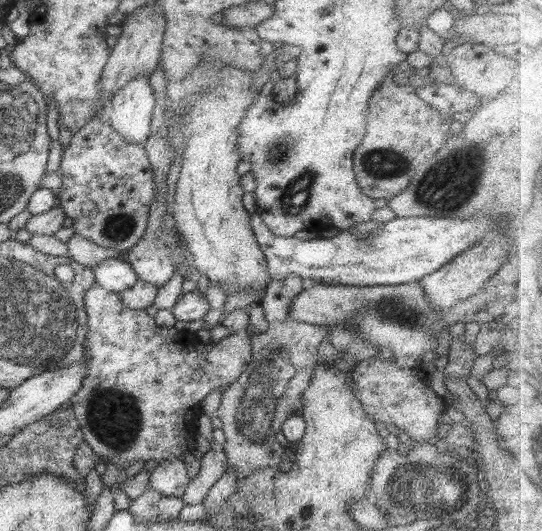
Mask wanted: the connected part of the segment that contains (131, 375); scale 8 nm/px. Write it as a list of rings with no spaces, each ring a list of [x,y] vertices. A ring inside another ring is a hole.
[[[93,284],[84,294],[84,310],[88,316],[88,333],[85,340],[82,342],[84,346],[84,358],[88,361],[86,366],[85,376],[81,379],[81,388],[78,388],[74,395],[69,399],[71,402],[71,410],[74,412],[78,420],[81,432],[83,433],[84,442],[87,443],[95,454],[101,458],[101,461],[111,462],[122,466],[129,467],[135,462],[141,460],[155,460],[155,462],[173,462],[176,458],[184,458],[183,452],[192,448],[194,442],[194,434],[196,433],[195,424],[197,418],[201,415],[200,404],[208,394],[216,390],[225,391],[226,388],[235,382],[243,370],[247,368],[249,361],[252,359],[252,338],[249,331],[241,331],[233,333],[213,343],[202,343],[198,338],[195,340],[195,346],[187,344],[187,342],[179,342],[177,344],[177,331],[174,327],[157,326],[155,319],[149,316],[145,309],[133,310],[130,309],[122,300],[119,293],[109,292],[105,290],[101,284]]]

